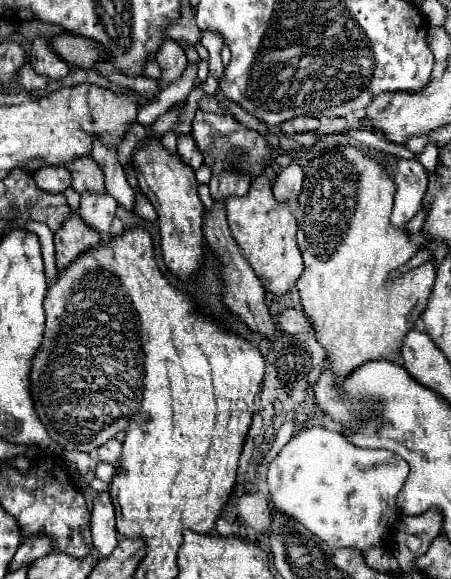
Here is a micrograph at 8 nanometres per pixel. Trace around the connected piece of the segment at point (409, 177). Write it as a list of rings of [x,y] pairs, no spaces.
[[[398,159],[396,173],[392,173],[396,195],[394,195],[394,211],[390,223],[394,227],[404,227],[420,209],[420,201],[428,187],[426,169],[418,163],[418,159]]]

